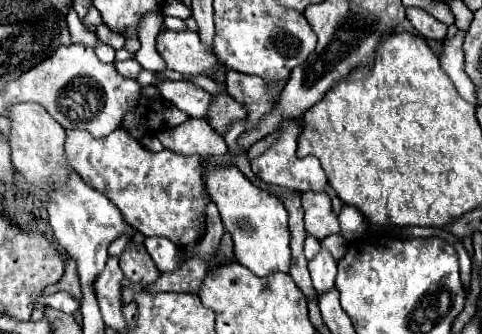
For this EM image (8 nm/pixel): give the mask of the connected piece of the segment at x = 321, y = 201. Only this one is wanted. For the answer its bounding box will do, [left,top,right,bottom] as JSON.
[301,192,339,240]

